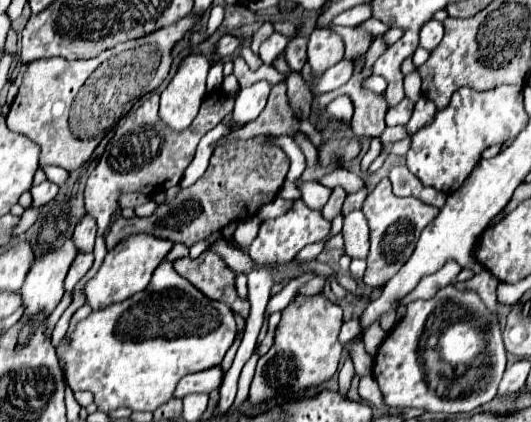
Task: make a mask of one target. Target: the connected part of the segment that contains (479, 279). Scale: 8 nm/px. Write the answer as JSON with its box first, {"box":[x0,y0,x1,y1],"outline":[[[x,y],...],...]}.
{"box":[454,271,498,311],"outline":[[[484,271],[484,273],[474,275],[474,277],[468,279],[468,281],[454,283],[454,285],[456,285],[458,289],[472,289],[472,291],[476,291],[476,293],[482,297],[484,305],[486,305],[490,311],[496,309],[496,285],[498,285],[498,279],[496,279],[492,273]]]}

